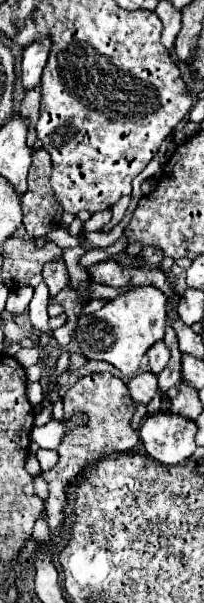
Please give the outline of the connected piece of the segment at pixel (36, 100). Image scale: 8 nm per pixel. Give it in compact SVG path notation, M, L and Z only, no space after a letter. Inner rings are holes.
M38 84L36 88L28 90L24 100L22 100L22 114L26 114L30 118L30 130L28 130L28 146L32 146L36 142L36 122L40 118L40 100L42 100L42 86Z

